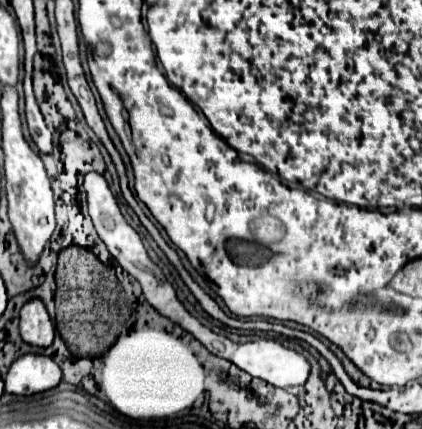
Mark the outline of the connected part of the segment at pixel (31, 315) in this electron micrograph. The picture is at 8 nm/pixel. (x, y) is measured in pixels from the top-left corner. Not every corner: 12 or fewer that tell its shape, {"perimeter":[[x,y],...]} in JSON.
{"perimeter":[[40,298],[20,310],[22,340],[50,346],[56,326]]}

